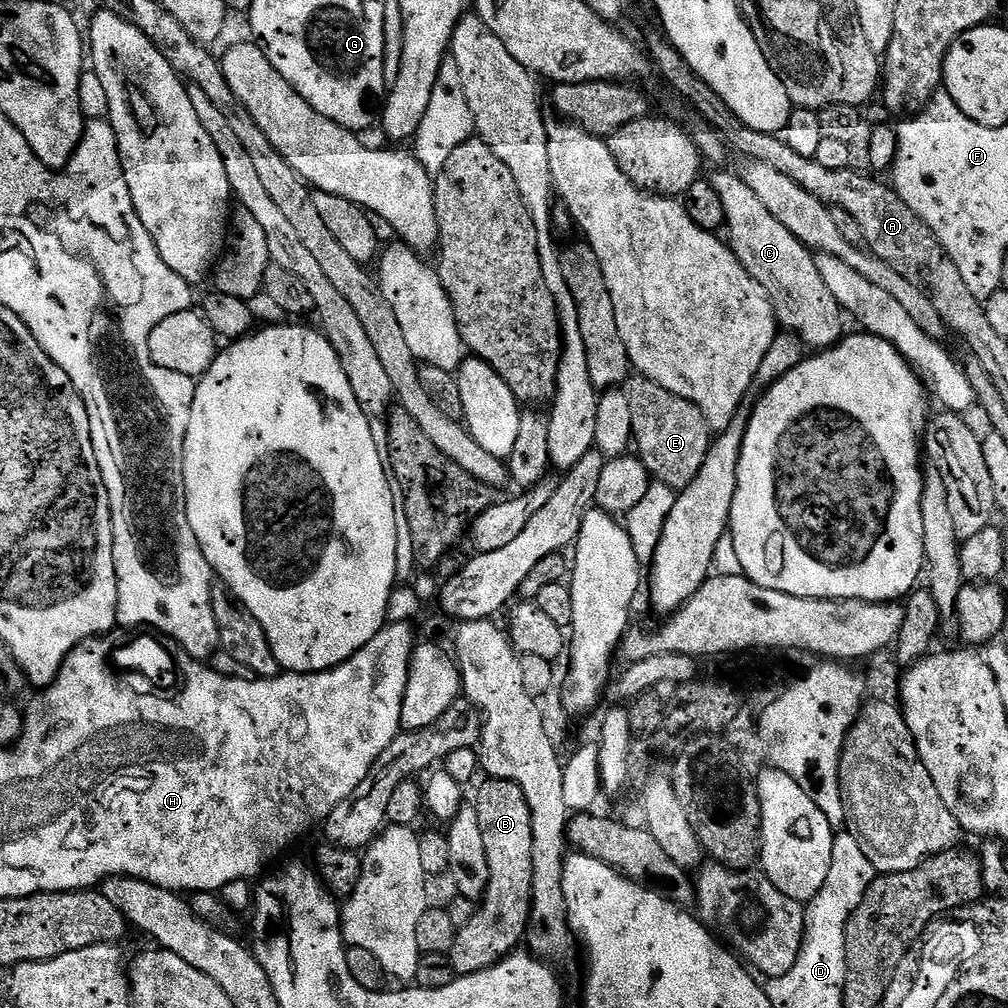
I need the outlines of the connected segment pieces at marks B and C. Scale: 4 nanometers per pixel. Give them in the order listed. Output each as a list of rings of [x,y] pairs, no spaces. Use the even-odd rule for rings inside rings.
[[[485,779],[480,793],[474,797],[478,810],[478,826],[482,826],[482,842],[486,842],[486,862],[490,862],[490,882],[488,893],[479,901],[474,918],[466,926],[458,929],[454,946],[446,953],[448,961],[454,966],[457,977],[478,974],[505,960],[521,947],[528,931],[528,919],[532,909],[532,887],[534,886],[534,834],[532,833],[532,815],[526,802],[526,794],[514,782],[509,780]]]
[[[724,170],[713,171],[716,173],[711,173],[710,179],[714,190],[718,190],[722,198],[722,210],[726,210],[724,223],[726,233],[728,232],[727,243],[738,258],[738,262],[742,262],[747,272],[768,291],[772,303],[776,306],[779,327],[799,336],[800,341],[812,350],[823,350],[839,344],[846,332],[843,322],[840,321],[842,309],[834,294],[830,294],[826,282],[822,282],[822,274],[816,265],[816,256],[801,240],[794,238],[794,234],[790,234],[790,230],[786,230],[786,226],[782,226],[782,222],[778,222],[778,218],[774,218],[770,210],[766,210],[766,205],[758,198],[758,194],[754,194],[754,190],[746,186],[746,182],[739,174],[735,171],[720,171]]]

